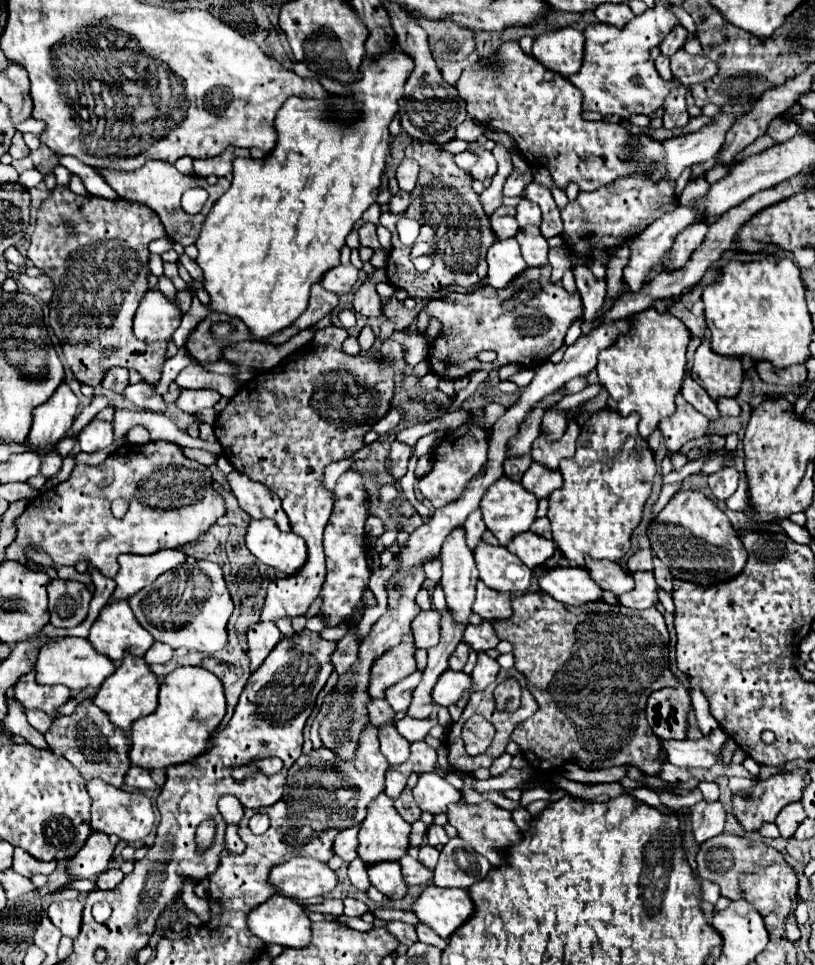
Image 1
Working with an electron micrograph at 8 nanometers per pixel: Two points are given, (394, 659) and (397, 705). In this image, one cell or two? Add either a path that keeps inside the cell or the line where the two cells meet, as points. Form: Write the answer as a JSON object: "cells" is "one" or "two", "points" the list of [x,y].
{"cells":"two","points":[[385,700],[386,691],[390,687],[393,687],[394,685],[396,685],[396,683],[399,683],[402,679],[409,677],[417,669]]}

